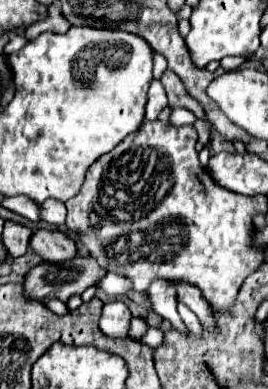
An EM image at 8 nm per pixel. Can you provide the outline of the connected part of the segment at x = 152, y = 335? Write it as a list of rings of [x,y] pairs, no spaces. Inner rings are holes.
[[[148,328],[148,330],[144,332],[144,336],[140,338],[140,342],[146,342],[146,346],[152,346],[152,348],[156,349],[162,344],[162,338],[164,338],[162,330],[158,330],[158,328]]]

